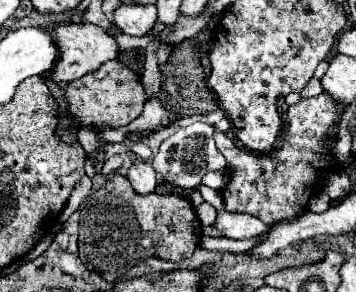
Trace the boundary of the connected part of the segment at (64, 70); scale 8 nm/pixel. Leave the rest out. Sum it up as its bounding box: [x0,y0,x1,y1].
[48,23,118,83]

